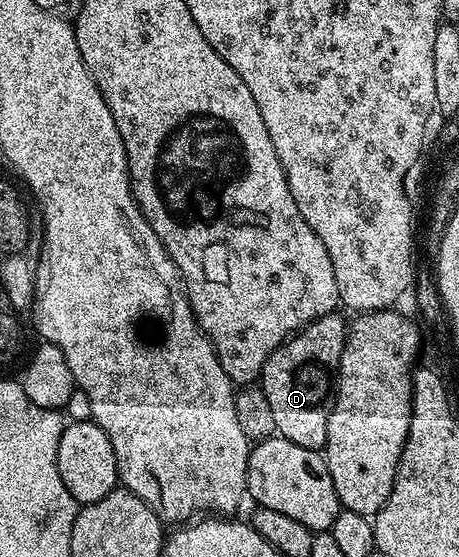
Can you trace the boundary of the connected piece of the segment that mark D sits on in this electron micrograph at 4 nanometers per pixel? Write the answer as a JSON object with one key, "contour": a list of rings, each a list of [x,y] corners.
{"contour":[[[336,311],[328,312],[318,320],[312,320],[300,332],[294,332],[288,340],[284,340],[267,358],[259,377],[261,393],[271,405],[271,415],[275,418],[276,435],[295,442],[295,446],[303,446],[312,452],[321,452],[327,442],[327,422],[331,407],[331,385],[341,361],[341,351],[347,335],[347,320],[337,316]]]}

